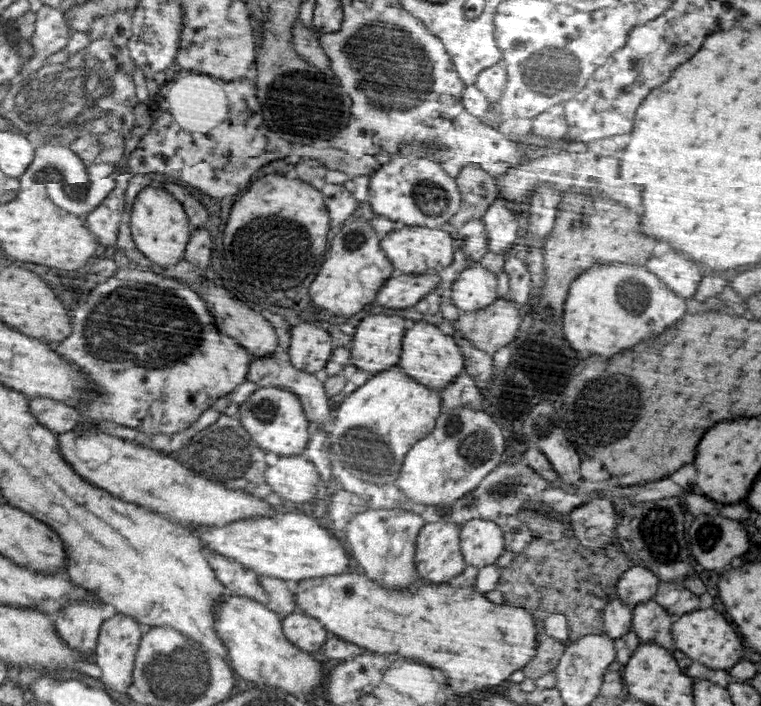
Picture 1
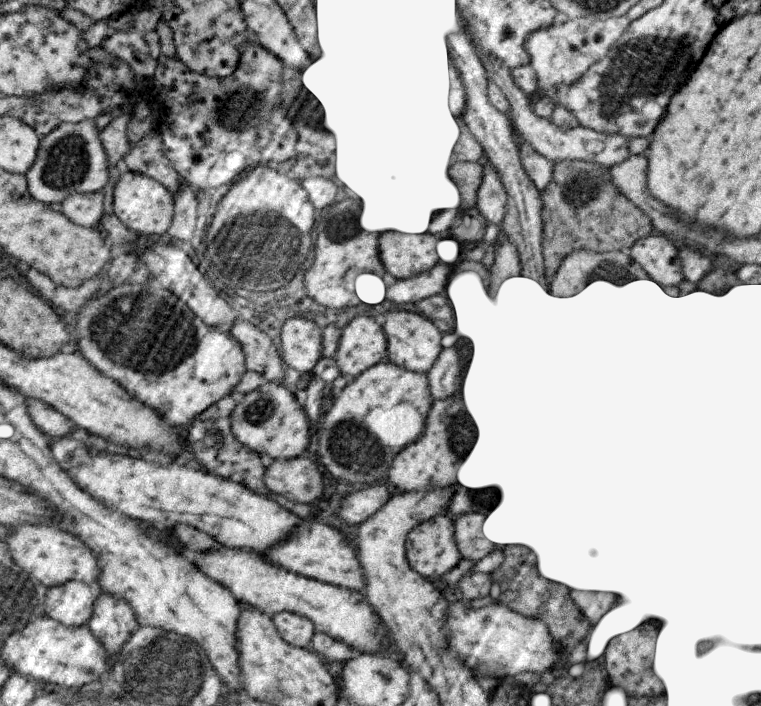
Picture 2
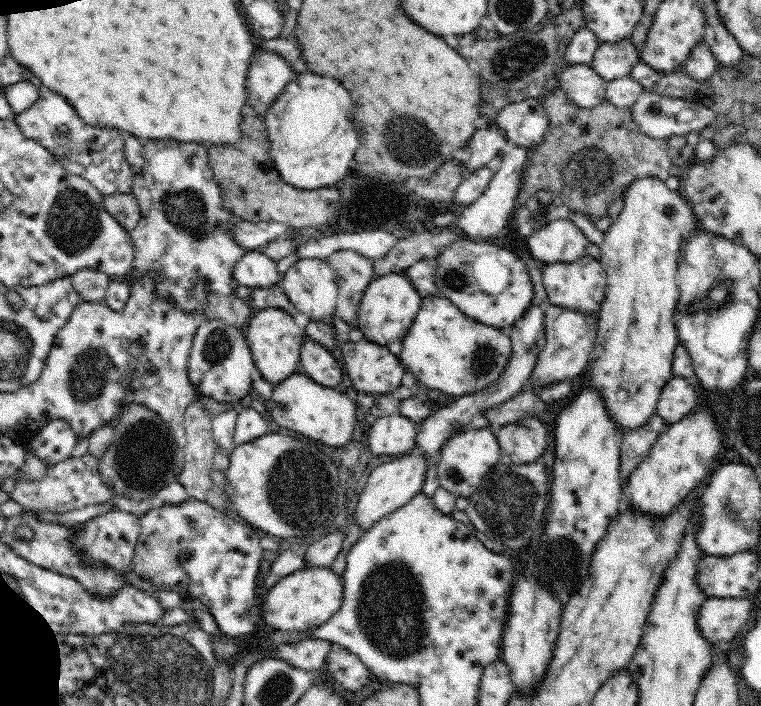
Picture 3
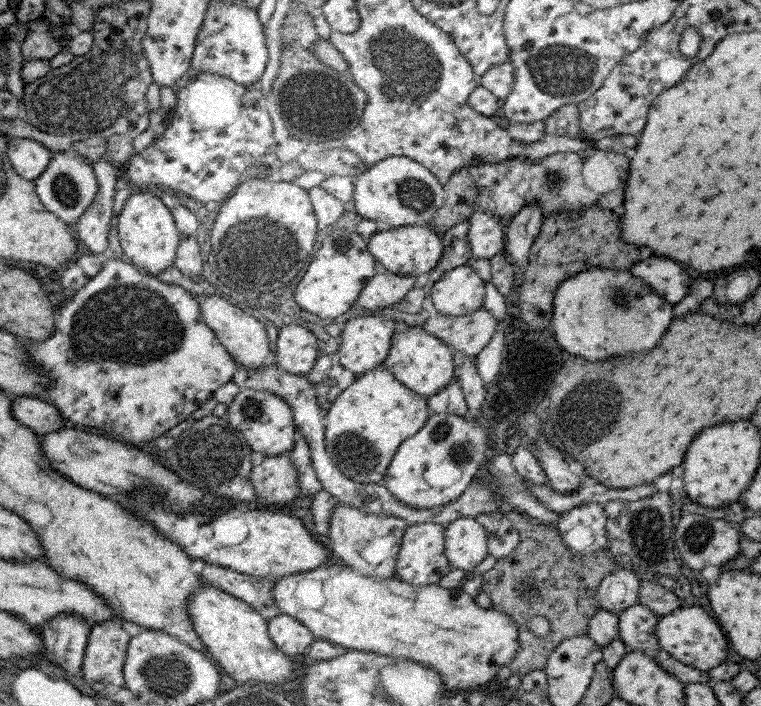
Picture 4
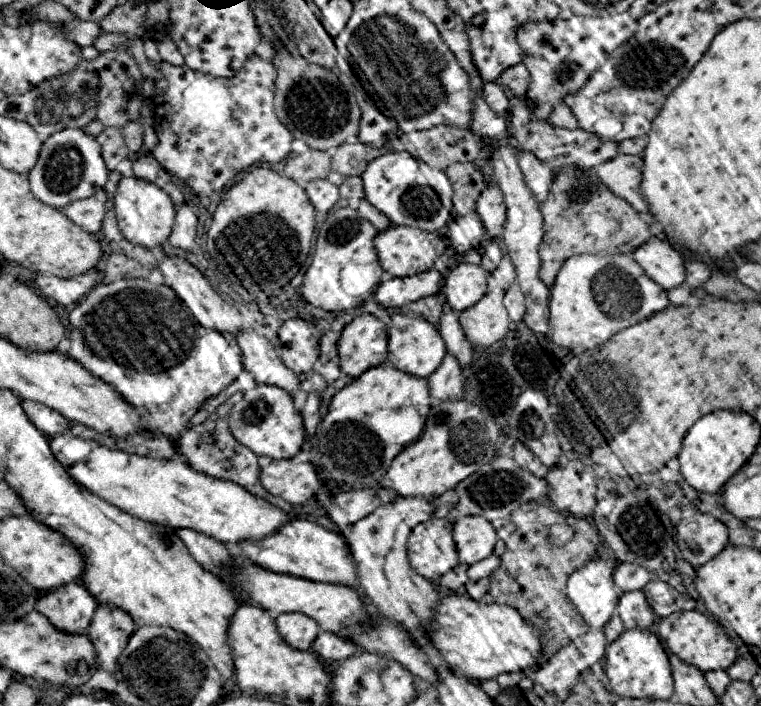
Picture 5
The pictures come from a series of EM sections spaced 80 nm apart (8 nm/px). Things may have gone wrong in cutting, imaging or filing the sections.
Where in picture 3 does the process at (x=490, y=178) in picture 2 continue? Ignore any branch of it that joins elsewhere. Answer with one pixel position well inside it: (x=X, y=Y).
(x=256, y=268)

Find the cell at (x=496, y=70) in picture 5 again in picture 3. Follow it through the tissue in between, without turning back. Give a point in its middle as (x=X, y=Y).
(x=3, y=350)

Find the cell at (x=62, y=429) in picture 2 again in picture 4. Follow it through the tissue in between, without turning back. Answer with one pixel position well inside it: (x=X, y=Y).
(x=40, y=415)

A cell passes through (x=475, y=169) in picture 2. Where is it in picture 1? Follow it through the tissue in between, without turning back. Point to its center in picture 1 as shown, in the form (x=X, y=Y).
(x=479, y=190)

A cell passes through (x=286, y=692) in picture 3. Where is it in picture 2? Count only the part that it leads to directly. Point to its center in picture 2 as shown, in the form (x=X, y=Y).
(x=72, y=160)

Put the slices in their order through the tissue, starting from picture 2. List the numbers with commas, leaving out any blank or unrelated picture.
2, 5, 1, 4, 3

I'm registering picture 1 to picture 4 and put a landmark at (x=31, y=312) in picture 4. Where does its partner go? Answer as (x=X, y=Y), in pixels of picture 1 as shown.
(x=44, y=312)

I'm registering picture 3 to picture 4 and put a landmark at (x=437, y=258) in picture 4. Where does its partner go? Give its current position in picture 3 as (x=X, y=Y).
(x=278, y=312)

